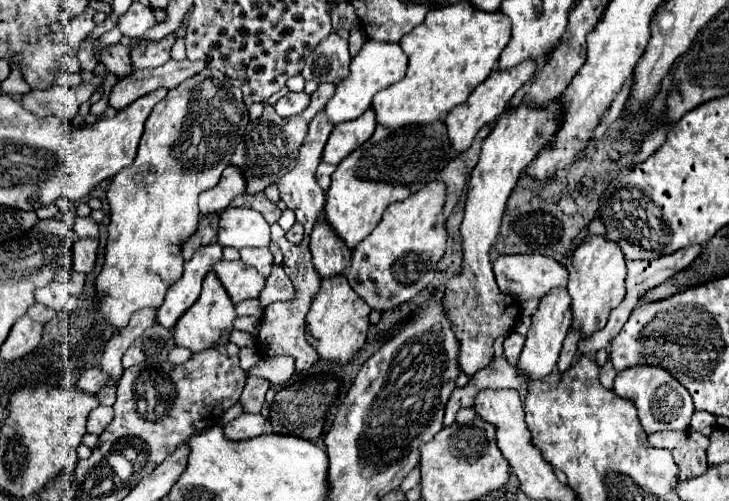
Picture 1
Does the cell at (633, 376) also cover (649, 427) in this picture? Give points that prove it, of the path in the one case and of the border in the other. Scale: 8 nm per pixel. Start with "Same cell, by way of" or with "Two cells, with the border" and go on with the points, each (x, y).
Same cell, by way of (644, 402)

